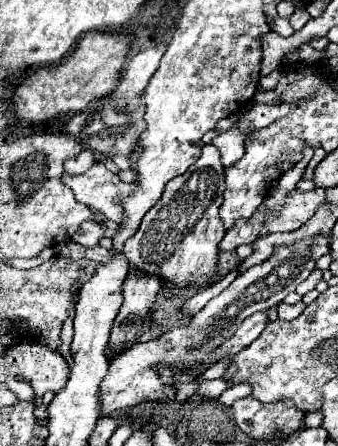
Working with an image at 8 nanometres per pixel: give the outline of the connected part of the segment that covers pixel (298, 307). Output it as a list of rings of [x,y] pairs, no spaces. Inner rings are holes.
[[[304,302],[294,305],[282,303],[278,306],[278,318],[280,318],[280,320],[292,321],[304,312],[304,308],[306,308],[306,304],[304,304]]]

